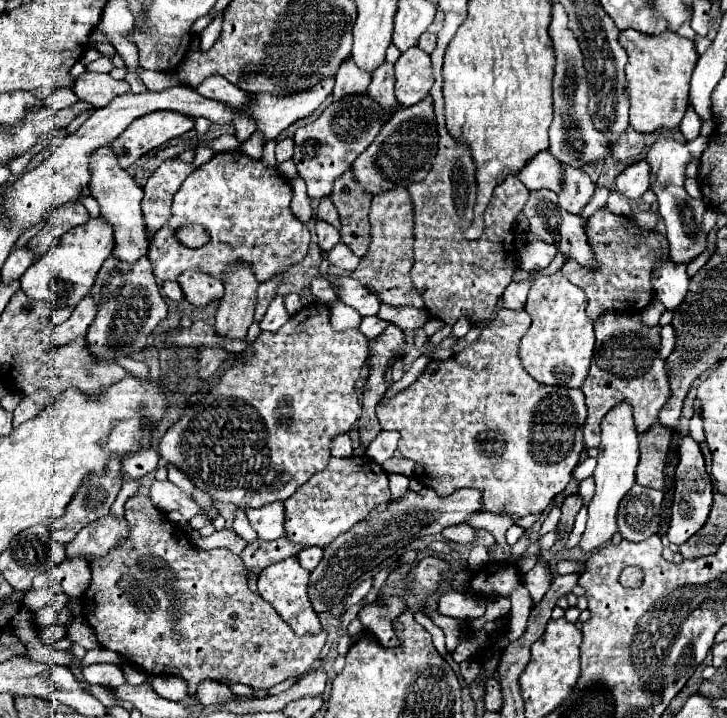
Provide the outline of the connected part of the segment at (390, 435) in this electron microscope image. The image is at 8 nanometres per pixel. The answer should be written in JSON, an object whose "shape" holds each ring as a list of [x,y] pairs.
{"shape":[[[381,430],[379,434],[377,434],[377,438],[367,446],[367,456],[371,458],[371,460],[375,460],[377,464],[383,464],[387,458],[391,458],[393,456],[393,452],[397,450],[397,440],[399,440],[399,436],[395,434],[395,432],[385,432],[385,430]]]}

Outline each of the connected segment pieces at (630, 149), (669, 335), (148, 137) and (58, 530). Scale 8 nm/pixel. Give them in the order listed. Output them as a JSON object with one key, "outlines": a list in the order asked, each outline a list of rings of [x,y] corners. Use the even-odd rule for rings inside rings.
{"outlines":[[[[629,128],[625,132],[625,138],[621,138],[621,142],[617,142],[617,146],[613,146],[613,156],[617,160],[629,160],[635,158],[637,154],[641,154],[645,148],[645,142],[641,138],[639,132],[635,132],[633,128]]],[[[661,326],[661,350],[659,350],[659,356],[661,358],[667,358],[671,354],[673,342],[675,342],[673,328],[671,326]]],[[[157,110],[133,120],[119,136],[121,146],[117,146],[117,156],[121,158],[121,166],[129,168],[139,156],[189,132],[193,126],[195,122],[189,116],[169,110]]],[[[113,462],[105,478],[89,478],[89,482],[81,484],[81,490],[77,490],[77,498],[73,498],[69,510],[51,524],[51,534],[57,542],[67,544],[89,522],[109,516],[109,508],[121,490],[119,470],[121,462]]]]}

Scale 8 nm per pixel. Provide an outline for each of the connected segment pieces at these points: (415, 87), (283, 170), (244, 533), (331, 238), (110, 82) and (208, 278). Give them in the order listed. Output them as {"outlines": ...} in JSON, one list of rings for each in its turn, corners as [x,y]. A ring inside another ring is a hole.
{"outlines":[[[[409,48],[395,64],[395,96],[401,106],[413,106],[429,96],[433,72],[429,54],[419,48]]],[[[293,160],[281,162],[281,164],[279,164],[279,174],[281,174],[289,184],[293,184],[293,180],[299,176],[299,174],[297,174],[297,166],[295,166]]],[[[237,510],[237,518],[233,522],[233,530],[247,542],[255,542],[257,540],[257,532],[249,526],[249,520],[245,516],[241,516],[241,512]]],[[[315,218],[315,232],[317,232],[317,240],[319,240],[321,250],[331,250],[341,238],[339,230],[321,218]]],[[[85,72],[77,78],[73,92],[79,100],[85,100],[95,108],[101,108],[107,106],[115,96],[129,92],[129,84],[125,80],[115,80],[111,74]]],[[[197,268],[185,270],[181,278],[177,278],[177,282],[181,284],[185,298],[193,306],[205,306],[207,302],[213,302],[223,294],[223,282]]]]}

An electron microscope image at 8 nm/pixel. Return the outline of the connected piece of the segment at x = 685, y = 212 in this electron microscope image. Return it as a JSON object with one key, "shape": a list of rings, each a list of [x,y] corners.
{"shape":[[[667,132],[657,134],[657,140],[647,148],[645,160],[651,168],[651,190],[659,202],[659,214],[667,226],[667,240],[669,240],[669,254],[679,262],[691,262],[699,256],[707,246],[707,234],[701,228],[703,218],[703,202],[693,200],[685,190],[685,168],[691,160],[699,158],[705,150],[709,138],[695,138],[691,142],[677,142]]]}

